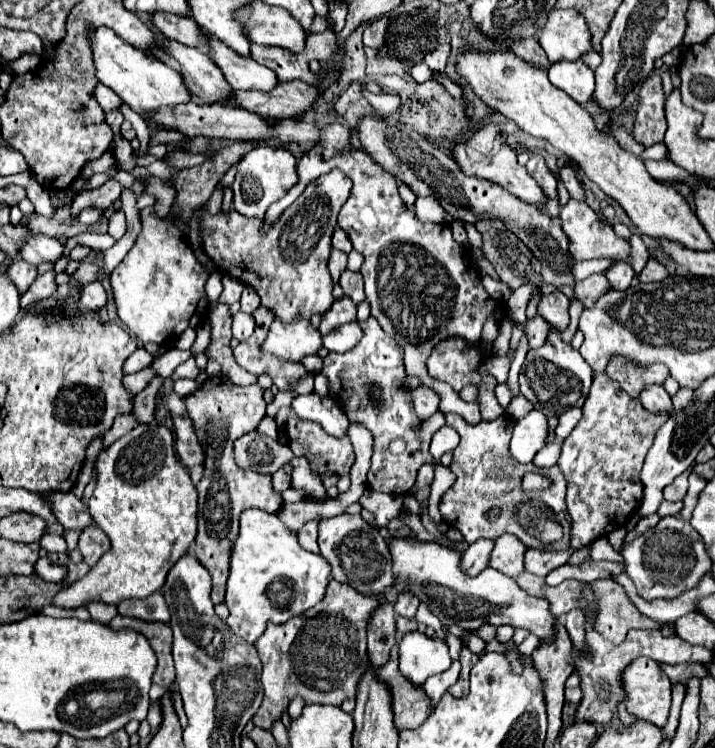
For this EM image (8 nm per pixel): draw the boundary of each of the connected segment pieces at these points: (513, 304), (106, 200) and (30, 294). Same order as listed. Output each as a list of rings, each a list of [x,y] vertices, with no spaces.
[[[523,284],[521,288],[517,288],[515,292],[511,292],[511,298],[507,300],[507,312],[509,316],[517,322],[517,324],[523,324],[527,318],[525,318],[525,310],[527,310],[527,304],[529,300],[533,298],[535,294],[535,284]]]
[[[107,180],[101,188],[91,190],[91,192],[81,192],[79,196],[75,196],[73,204],[71,204],[71,214],[77,218],[79,212],[85,206],[99,206],[99,208],[109,208],[115,200],[121,198],[123,186],[117,180]]]
[[[53,270],[45,272],[45,274],[39,274],[35,278],[33,286],[29,286],[29,290],[21,292],[21,310],[29,310],[33,306],[33,302],[51,298],[55,294],[55,290],[57,290],[57,284],[53,280],[55,280],[55,272]]]

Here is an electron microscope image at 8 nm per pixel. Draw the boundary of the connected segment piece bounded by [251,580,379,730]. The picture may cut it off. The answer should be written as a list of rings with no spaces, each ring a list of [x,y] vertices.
[[[329,582],[325,598],[305,612],[303,616],[295,616],[287,620],[285,624],[267,624],[265,634],[255,642],[255,648],[259,652],[261,664],[263,664],[263,674],[261,674],[261,684],[265,690],[263,704],[251,718],[251,722],[259,728],[269,730],[269,722],[281,718],[281,712],[289,706],[289,700],[293,696],[303,696],[309,704],[331,704],[331,706],[341,706],[343,700],[353,700],[357,694],[357,684],[361,676],[367,670],[367,622],[377,610],[379,602],[377,598],[365,598],[363,594],[357,594],[357,590],[349,590],[349,586],[341,586],[339,582]]]

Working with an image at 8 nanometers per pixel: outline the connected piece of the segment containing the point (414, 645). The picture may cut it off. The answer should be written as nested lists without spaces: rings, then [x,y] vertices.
[[[411,632],[399,642],[399,672],[415,686],[423,686],[429,676],[445,672],[449,666],[449,650],[441,638]]]

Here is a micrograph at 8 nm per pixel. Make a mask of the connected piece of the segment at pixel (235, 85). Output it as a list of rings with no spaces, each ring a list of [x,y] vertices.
[[[205,32],[209,36],[209,58],[221,68],[225,80],[231,84],[233,90],[271,90],[273,86],[277,86],[277,76],[273,74],[273,70],[257,64],[251,58],[243,58],[239,56],[235,50],[231,50],[227,44],[223,44],[219,38],[215,38],[213,34]]]

